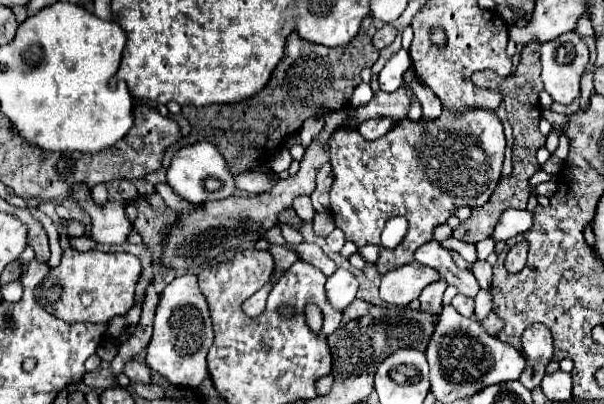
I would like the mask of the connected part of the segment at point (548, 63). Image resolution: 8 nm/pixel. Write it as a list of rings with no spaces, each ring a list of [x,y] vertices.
[[[576,32],[540,44],[544,90],[560,104],[572,104],[580,96],[580,78],[588,64],[588,48]]]

